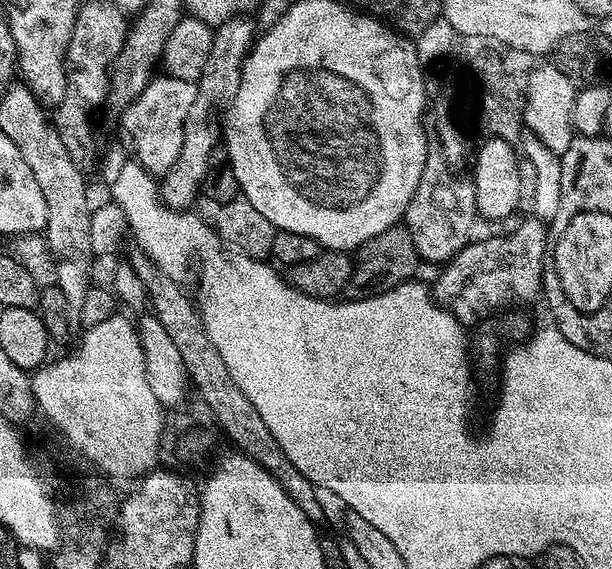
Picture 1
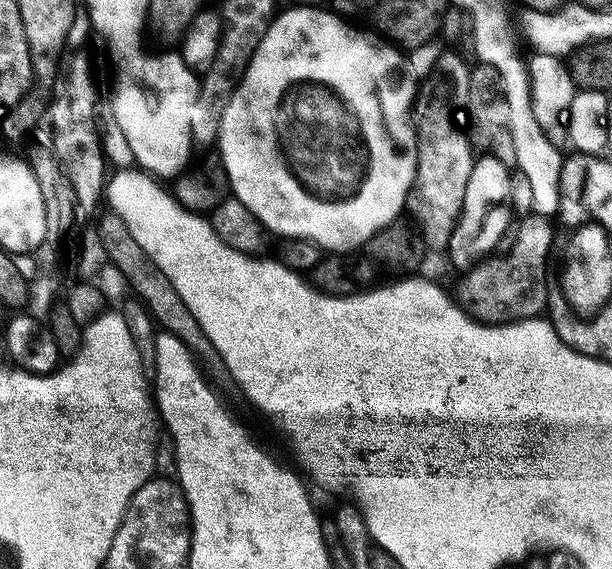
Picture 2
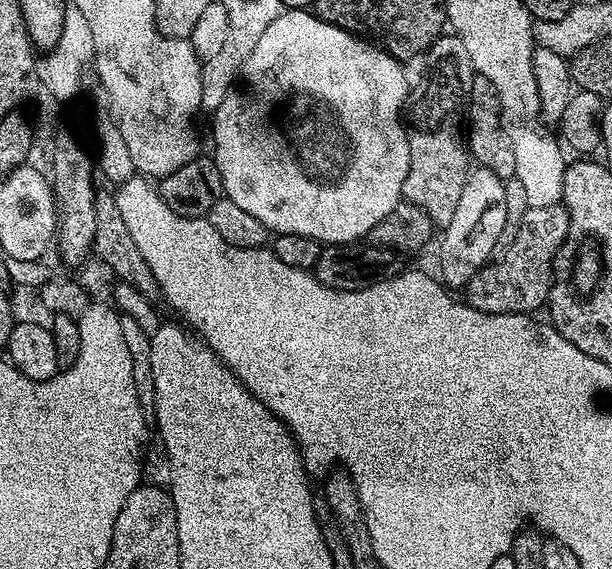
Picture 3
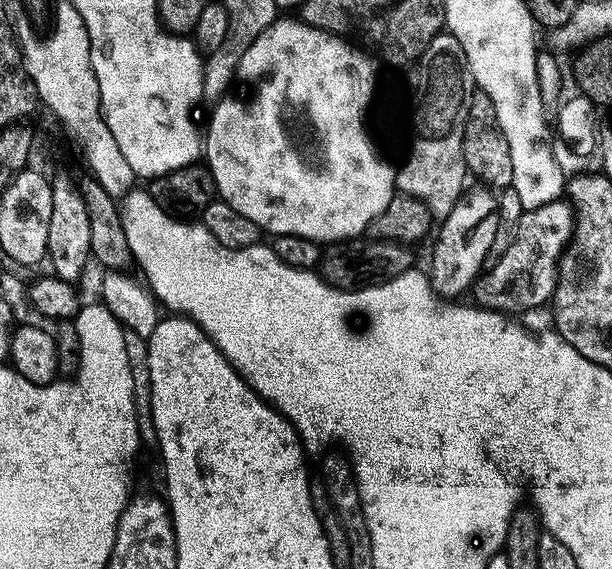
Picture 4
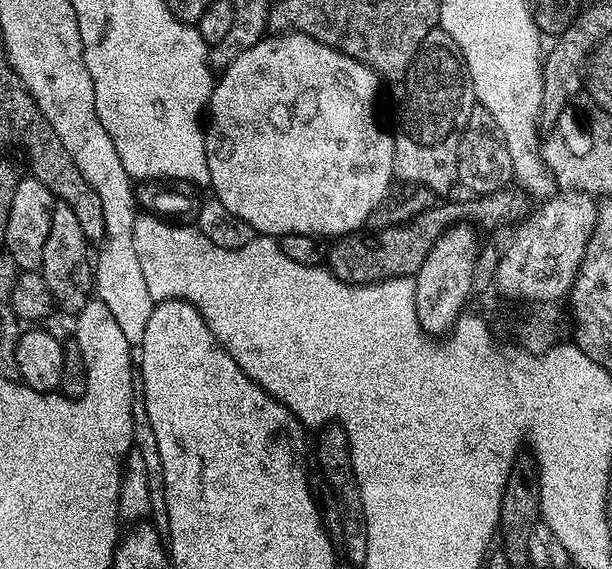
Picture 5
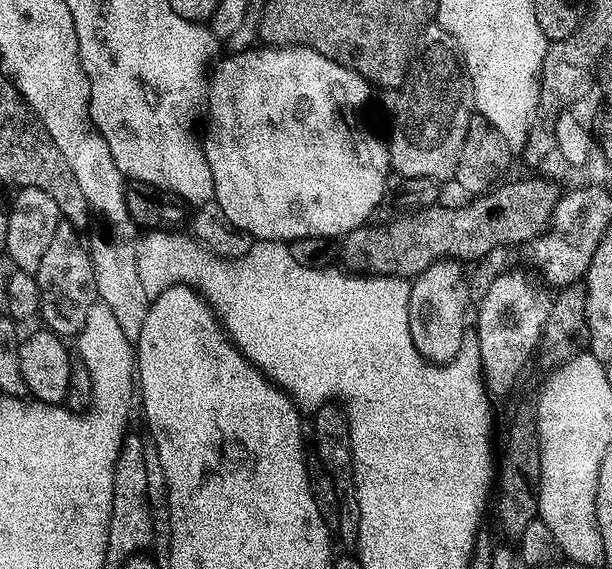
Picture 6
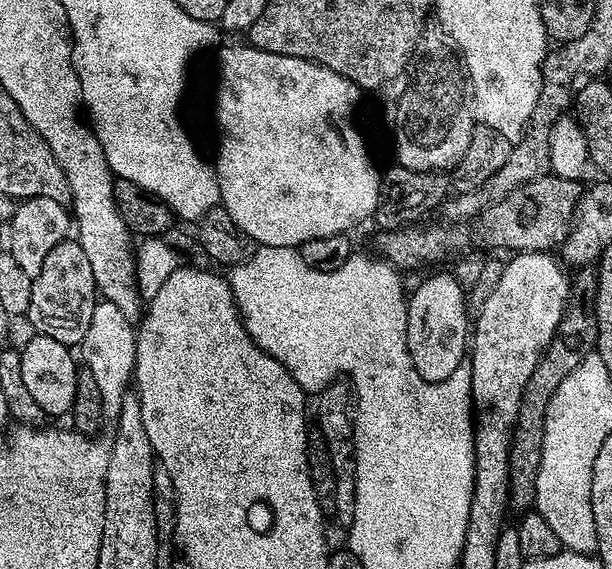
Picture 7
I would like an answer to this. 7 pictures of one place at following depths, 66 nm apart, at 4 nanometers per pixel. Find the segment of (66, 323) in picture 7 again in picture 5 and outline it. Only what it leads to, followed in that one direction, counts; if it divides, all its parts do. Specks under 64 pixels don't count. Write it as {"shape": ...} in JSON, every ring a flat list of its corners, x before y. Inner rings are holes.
{"shape":[[57,203,52,209,50,234,46,234,46,246,42,246,42,262,39,271,44,277,46,286,50,286,50,294,55,307,69,314,83,310,94,292,94,260,88,257,90,241,82,234,82,225,77,215,68,204]]}

